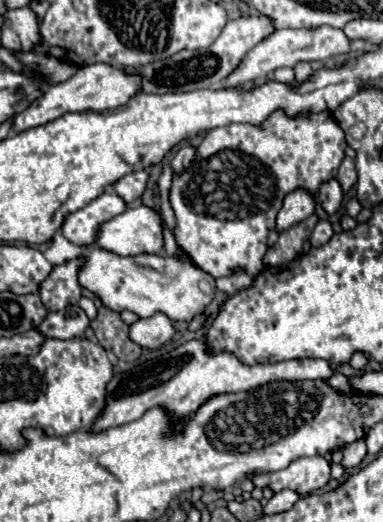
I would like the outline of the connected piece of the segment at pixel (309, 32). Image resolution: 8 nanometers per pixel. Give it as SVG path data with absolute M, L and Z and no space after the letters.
M328 25L316 29L278 29L244 57L240 67L232 75L228 75L226 87L260 83L272 77L274 69L278 67L294 67L298 61L326 61L330 57L346 55L346 53L350 53L350 39L344 35L342 29L334 29Z

